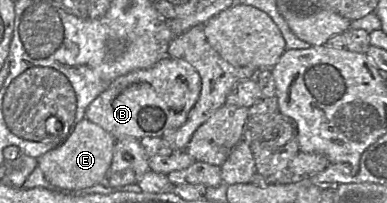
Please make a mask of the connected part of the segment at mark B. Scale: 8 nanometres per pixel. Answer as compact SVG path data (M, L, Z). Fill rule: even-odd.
M166 56L153 66L131 71L114 79L87 107L85 118L116 137L140 140L162 137L183 125L197 102L201 78L197 70L182 59Z

